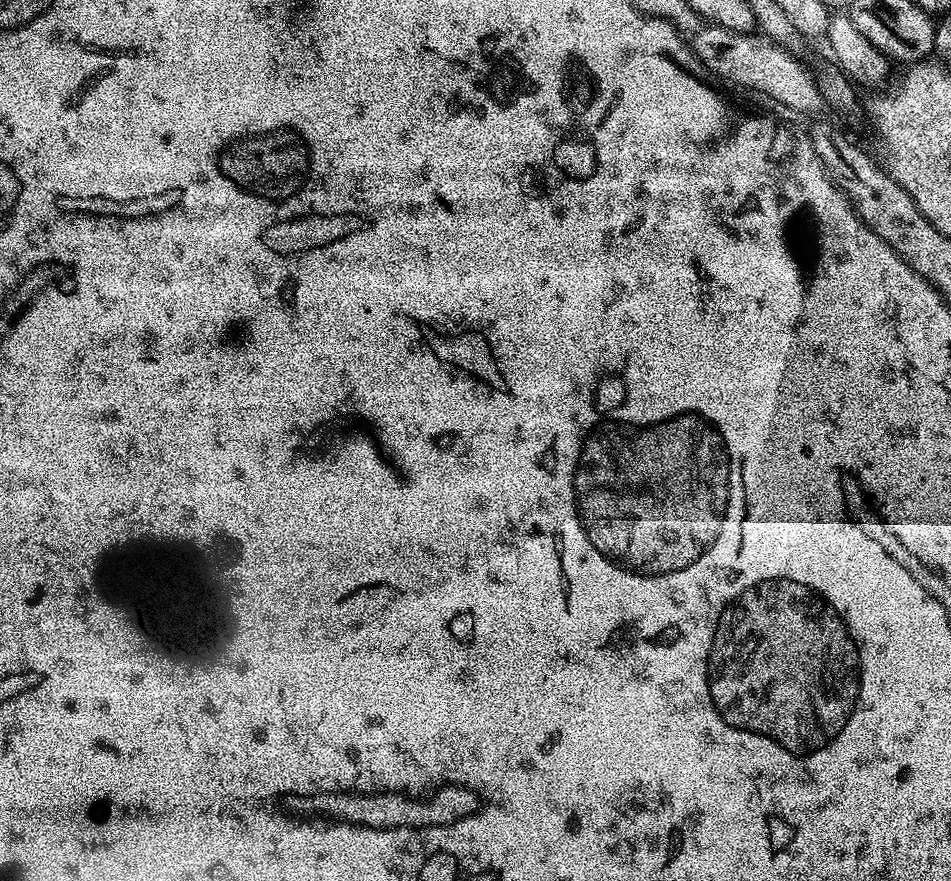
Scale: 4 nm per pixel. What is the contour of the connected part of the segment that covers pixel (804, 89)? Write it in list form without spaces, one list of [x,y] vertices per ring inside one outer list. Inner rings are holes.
[[[701,26],[691,33],[690,48],[716,76],[740,88],[757,88],[764,96],[777,100],[792,112],[816,112],[825,107],[817,77],[800,61],[799,55],[787,52],[763,34],[732,32],[719,26]]]

